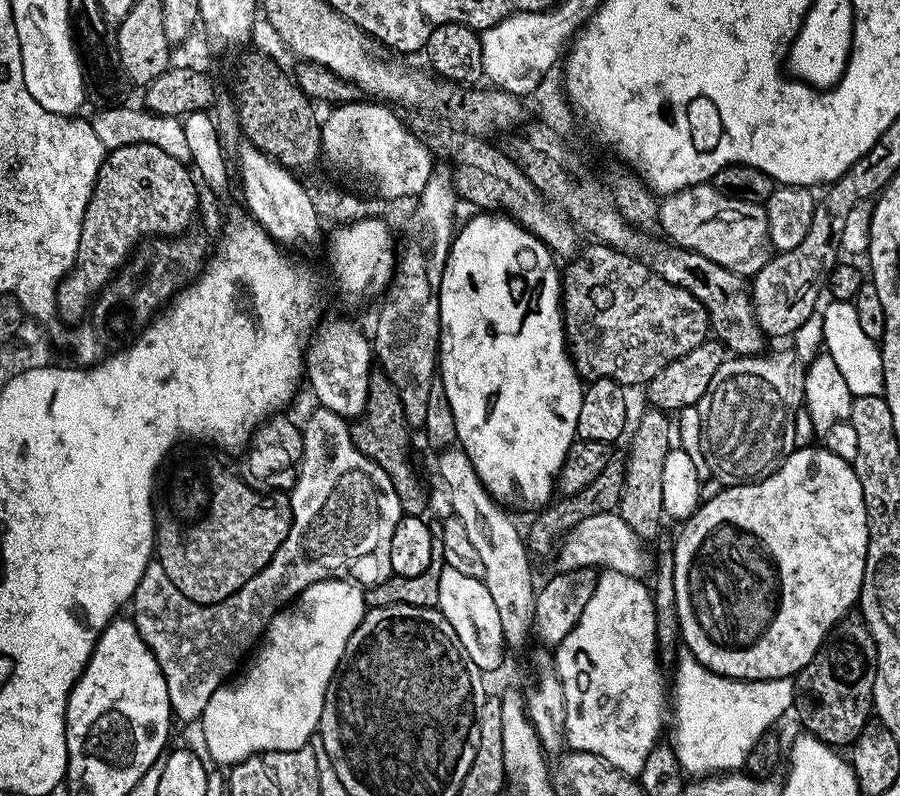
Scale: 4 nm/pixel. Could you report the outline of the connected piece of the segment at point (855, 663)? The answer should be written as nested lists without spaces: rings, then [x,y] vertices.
[[[845,618],[828,633],[824,645],[816,657],[794,677],[794,712],[800,715],[805,733],[817,736],[823,744],[851,746],[860,736],[860,731],[870,722],[874,709],[872,691],[876,677],[876,643],[863,619]]]

